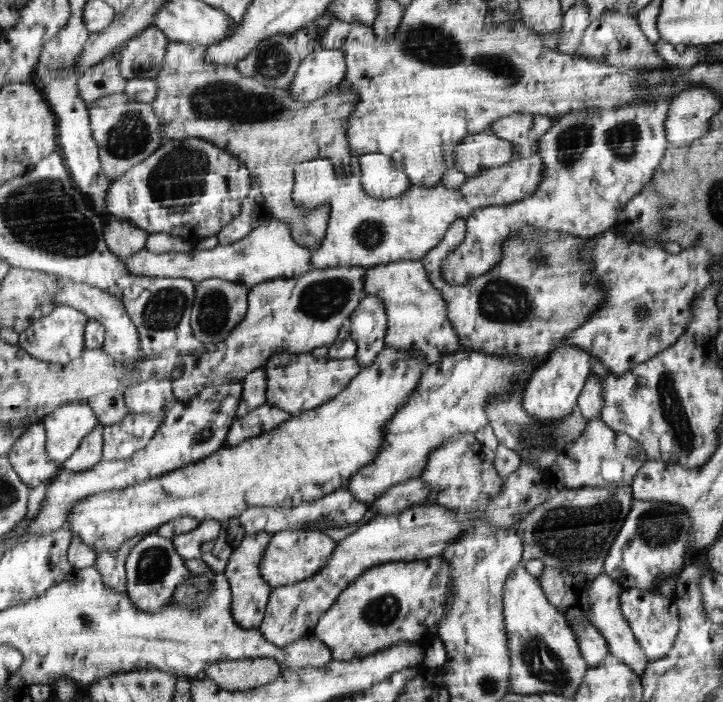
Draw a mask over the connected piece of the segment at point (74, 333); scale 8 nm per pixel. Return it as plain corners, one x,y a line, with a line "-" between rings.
60,306
48,316
34,321
19,334
18,345
23,346
34,358
44,362
66,365
82,356
86,350
85,330
90,318
70,306

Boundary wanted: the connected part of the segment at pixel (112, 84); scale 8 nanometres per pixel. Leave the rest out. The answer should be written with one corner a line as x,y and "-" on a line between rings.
110,53
102,62
80,74
78,87
80,96
86,103
92,104
109,94
122,93
126,80
121,75
117,53

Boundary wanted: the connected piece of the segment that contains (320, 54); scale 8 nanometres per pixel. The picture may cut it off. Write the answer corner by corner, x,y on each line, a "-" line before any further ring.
320,48
301,60
288,90
297,101
316,101
344,83
347,72
348,63
342,49

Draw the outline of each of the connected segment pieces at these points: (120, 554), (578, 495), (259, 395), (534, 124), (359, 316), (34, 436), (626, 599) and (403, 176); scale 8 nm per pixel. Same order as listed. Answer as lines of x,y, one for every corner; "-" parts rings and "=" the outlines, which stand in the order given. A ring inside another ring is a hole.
140,534
126,541
118,550
104,550
97,554
94,567
101,573
107,587
119,593
127,589
127,559
138,541
144,540
148,534
=
631,484
556,491
516,523
525,545
522,563
540,559
545,566
584,573
589,580
600,576
605,573
605,558
621,532
633,506
633,499
=
264,367
246,374
242,383
242,396
237,416
246,416
251,410
266,404
267,370
=
516,113
505,116
489,128
498,138
509,140
514,145
514,156
529,158
537,151
539,138
553,124
551,117
540,114
=
372,294
365,296
356,312
348,319
347,325
349,326
350,338
357,344
355,357
361,362
362,369
368,368
385,345
387,312
382,300
378,296
372,296
=
44,424
31,425
26,433
7,454
22,482
30,489
53,480
60,471
46,450
46,432
=
638,588
624,589
621,592
621,609
649,662
660,661
668,657
681,632
677,600
670,596
663,597
654,591
=
364,154
360,156
360,165
362,187
373,198
398,198
412,187
407,174
395,165
388,155

